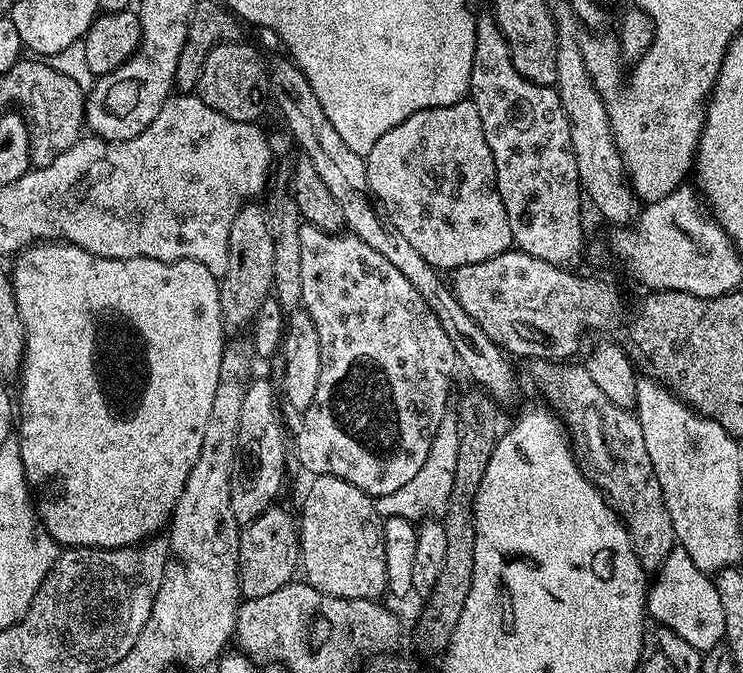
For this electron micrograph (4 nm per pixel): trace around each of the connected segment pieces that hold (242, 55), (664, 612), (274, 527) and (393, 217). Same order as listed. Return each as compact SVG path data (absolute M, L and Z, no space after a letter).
M244 43L219 44L206 54L196 92L210 110L218 110L218 114L226 114L226 118L234 118L234 122L250 124L261 119L259 116L264 112L264 100L266 104L270 89L265 57L260 57L254 45Z
M676 546L655 573L656 581L651 581L646 592L646 612L657 621L659 627L674 630L681 638L686 638L690 646L699 652L710 650L710 646L724 640L726 618L722 614L722 598L718 598L716 581L709 573L694 566L694 558L686 550Z
M273 506L267 508L258 518L243 525L240 529L238 542L238 582L240 583L241 597L253 600L262 598L262 594L274 594L274 590L282 590L282 586L293 583L294 575L298 572L298 524L284 508Z
M465 98L457 104L451 104L445 108L431 108L422 110L418 114L410 114L406 122L394 126L394 130L386 130L378 142L374 142L374 150L370 150L366 157L366 174L370 182L370 190L383 215L389 224L392 224L430 262L430 266L441 270L455 270L462 266L470 266L474 262L486 262L498 254L509 251L513 247L512 231L510 230L510 218L506 218L506 206L502 206L502 198L496 189L496 171L494 170L494 154L490 154L490 146L486 142L486 134L482 130L482 118L478 118L478 110L472 105L471 99Z

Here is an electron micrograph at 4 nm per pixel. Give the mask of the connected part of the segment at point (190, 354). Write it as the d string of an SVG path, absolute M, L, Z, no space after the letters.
M36 242L23 249L15 257L16 265L10 268L12 289L18 306L18 314L24 323L26 346L24 347L24 363L20 369L18 383L20 383L20 396L18 392L18 439L20 441L20 457L22 466L26 470L28 486L34 493L36 514L40 518L40 525L55 538L57 544L70 548L130 548L159 533L160 528L169 523L172 511L176 509L178 498L186 486L186 478L190 478L190 470L194 470L194 462L198 462L198 450L202 450L202 433L206 431L206 422L210 418L210 406L214 402L214 390L218 390L218 366L222 366L222 354L226 343L226 329L224 315L220 313L220 282L218 277L210 274L202 262L193 260L175 260L174 263L151 260L150 258L102 258L82 250L77 244L67 242Z

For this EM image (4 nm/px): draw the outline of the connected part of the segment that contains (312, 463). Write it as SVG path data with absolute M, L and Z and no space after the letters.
M301 223L300 237L302 238L302 298L300 304L305 312L310 314L310 318L314 318L314 326L318 326L318 342L322 350L322 374L318 378L318 391L314 394L314 402L310 402L310 406L302 414L304 420L300 424L300 429L296 432L296 460L305 468L306 471L312 472L313 477L317 476L337 476L346 482L350 482L354 486L358 486L358 490L362 490L366 495L379 498L386 494L394 494L394 490L399 490L402 486L406 486L406 482L410 482L410 478L414 478L414 474L418 474L418 470L422 468L422 462L426 462L426 458L430 452L432 445L432 437L435 436L437 430L440 429L440 423L446 419L447 410L450 408L450 400L448 404L448 387L452 384L452 371L457 371L458 361L456 359L456 351L450 342L450 338L446 338L446 330L442 330L442 326L438 322L436 315L430 310L430 306L426 306L426 302L422 302L422 294L418 294L418 290L414 290L414 286L410 286L408 279L402 275L398 269L386 262L386 258L382 258L382 254L378 254L378 250L374 250L370 246L366 246L366 242L362 242L362 238L351 234L341 234L340 232L327 232L313 224Z

